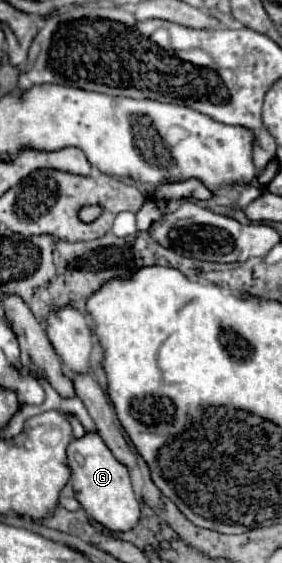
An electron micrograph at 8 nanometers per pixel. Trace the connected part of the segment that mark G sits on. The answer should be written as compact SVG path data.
M88 431L84 437L72 439L66 457L72 471L70 483L86 513L112 531L130 531L140 519L140 503L132 491L128 467L118 463L118 459L112 455L96 431Z

